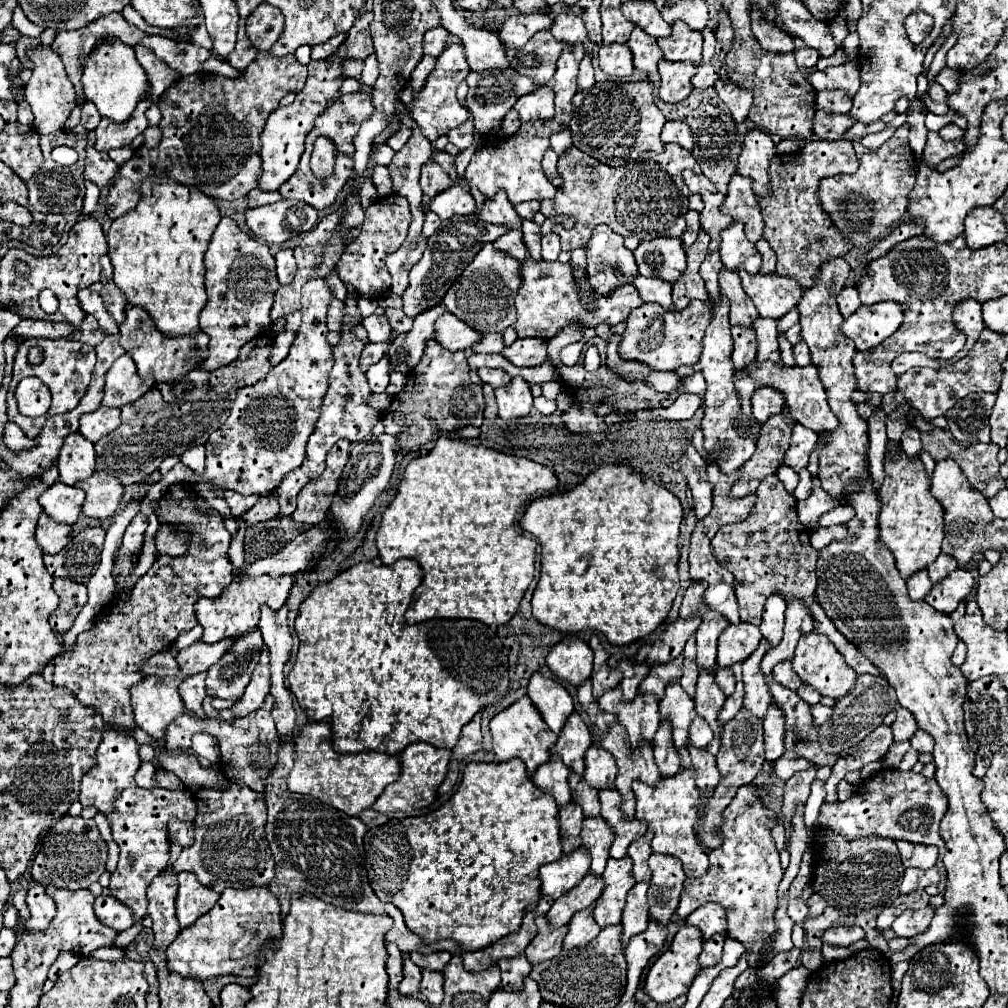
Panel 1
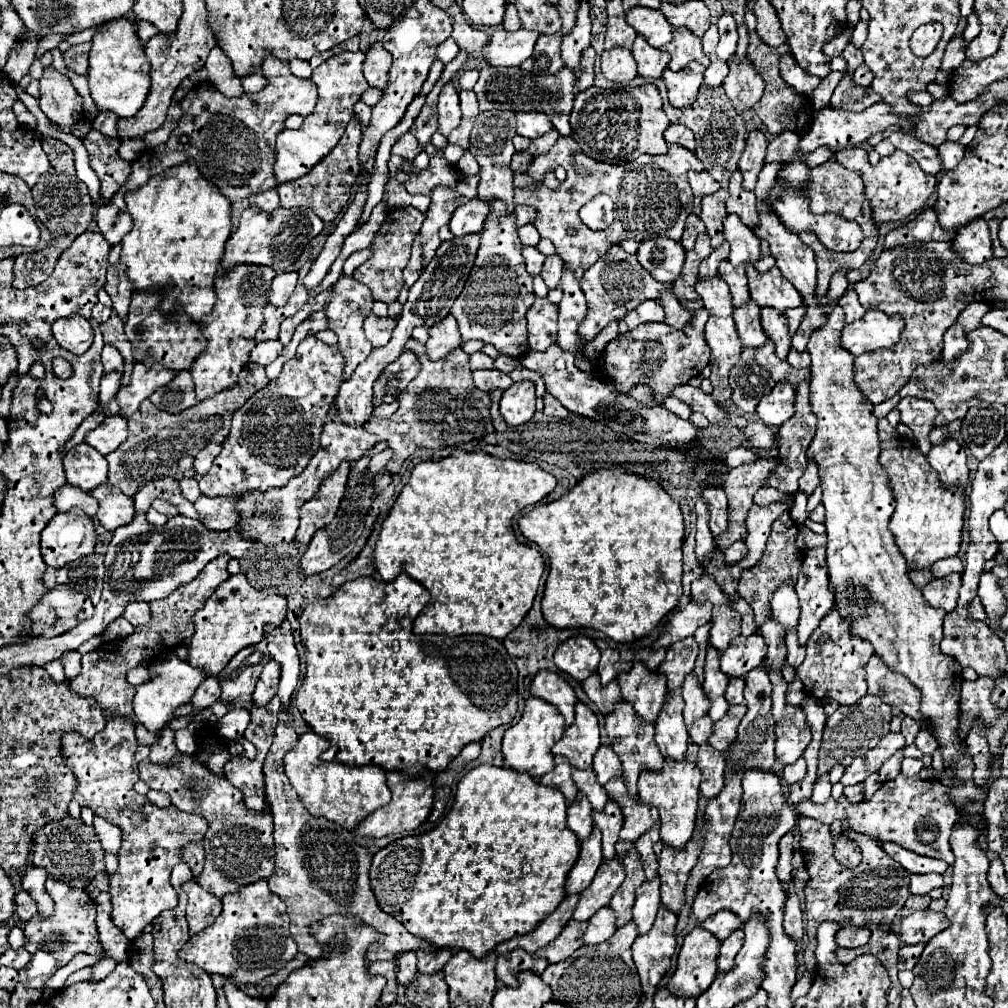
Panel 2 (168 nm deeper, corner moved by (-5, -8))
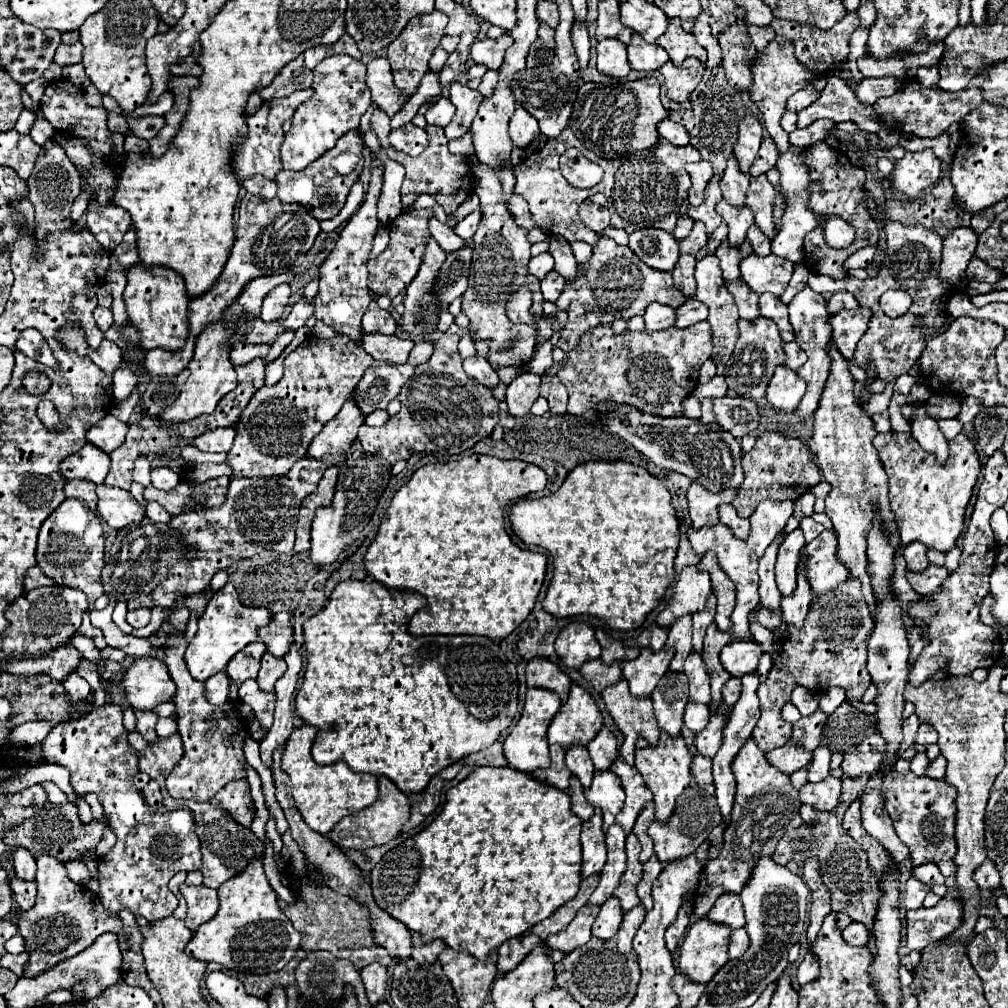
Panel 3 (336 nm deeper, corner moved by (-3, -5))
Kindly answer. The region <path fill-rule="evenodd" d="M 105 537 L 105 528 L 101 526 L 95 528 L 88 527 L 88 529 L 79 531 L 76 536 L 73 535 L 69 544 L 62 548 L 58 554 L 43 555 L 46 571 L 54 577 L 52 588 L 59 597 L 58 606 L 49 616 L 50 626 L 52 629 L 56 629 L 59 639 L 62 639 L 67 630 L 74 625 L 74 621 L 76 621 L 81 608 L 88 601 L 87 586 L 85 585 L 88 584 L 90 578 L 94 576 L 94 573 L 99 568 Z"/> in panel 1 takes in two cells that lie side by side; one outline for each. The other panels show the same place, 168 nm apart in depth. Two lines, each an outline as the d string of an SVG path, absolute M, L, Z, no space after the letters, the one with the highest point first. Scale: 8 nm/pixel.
M101 526L79 531L58 554L43 555L46 571L53 577L88 584L99 568L105 537L106 529Z
M54 577L52 588L59 597L59 604L50 613L49 623L52 629L56 629L57 637L62 639L88 601L87 586L67 578Z

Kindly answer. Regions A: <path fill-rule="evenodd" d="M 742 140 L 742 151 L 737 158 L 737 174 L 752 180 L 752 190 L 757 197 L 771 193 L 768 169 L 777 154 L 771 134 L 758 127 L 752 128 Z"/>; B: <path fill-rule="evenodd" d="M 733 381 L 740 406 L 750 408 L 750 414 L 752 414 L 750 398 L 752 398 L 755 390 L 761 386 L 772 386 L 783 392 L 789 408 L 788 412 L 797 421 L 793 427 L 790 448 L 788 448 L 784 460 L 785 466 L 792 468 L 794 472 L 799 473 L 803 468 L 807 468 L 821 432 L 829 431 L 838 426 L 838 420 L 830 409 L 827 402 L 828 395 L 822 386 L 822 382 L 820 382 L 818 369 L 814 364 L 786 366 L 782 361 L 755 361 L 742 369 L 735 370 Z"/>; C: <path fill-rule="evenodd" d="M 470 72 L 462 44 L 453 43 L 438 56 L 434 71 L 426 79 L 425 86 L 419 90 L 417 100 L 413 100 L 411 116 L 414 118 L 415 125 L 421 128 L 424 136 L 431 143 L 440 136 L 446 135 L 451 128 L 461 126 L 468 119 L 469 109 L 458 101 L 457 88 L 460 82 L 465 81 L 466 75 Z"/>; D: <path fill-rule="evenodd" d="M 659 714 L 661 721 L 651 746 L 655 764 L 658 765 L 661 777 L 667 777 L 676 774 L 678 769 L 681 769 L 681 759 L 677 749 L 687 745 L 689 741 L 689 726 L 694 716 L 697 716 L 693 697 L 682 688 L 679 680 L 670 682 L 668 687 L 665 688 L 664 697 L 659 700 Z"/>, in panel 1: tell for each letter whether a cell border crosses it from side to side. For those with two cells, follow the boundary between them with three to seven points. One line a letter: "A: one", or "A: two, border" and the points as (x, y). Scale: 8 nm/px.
A: one
B: two, border (797, 423), (799, 422), (813, 429), (819, 435)
C: one
D: two, border (661, 719), (668, 718), (670, 720), (670, 734), (673, 744), (677, 748)

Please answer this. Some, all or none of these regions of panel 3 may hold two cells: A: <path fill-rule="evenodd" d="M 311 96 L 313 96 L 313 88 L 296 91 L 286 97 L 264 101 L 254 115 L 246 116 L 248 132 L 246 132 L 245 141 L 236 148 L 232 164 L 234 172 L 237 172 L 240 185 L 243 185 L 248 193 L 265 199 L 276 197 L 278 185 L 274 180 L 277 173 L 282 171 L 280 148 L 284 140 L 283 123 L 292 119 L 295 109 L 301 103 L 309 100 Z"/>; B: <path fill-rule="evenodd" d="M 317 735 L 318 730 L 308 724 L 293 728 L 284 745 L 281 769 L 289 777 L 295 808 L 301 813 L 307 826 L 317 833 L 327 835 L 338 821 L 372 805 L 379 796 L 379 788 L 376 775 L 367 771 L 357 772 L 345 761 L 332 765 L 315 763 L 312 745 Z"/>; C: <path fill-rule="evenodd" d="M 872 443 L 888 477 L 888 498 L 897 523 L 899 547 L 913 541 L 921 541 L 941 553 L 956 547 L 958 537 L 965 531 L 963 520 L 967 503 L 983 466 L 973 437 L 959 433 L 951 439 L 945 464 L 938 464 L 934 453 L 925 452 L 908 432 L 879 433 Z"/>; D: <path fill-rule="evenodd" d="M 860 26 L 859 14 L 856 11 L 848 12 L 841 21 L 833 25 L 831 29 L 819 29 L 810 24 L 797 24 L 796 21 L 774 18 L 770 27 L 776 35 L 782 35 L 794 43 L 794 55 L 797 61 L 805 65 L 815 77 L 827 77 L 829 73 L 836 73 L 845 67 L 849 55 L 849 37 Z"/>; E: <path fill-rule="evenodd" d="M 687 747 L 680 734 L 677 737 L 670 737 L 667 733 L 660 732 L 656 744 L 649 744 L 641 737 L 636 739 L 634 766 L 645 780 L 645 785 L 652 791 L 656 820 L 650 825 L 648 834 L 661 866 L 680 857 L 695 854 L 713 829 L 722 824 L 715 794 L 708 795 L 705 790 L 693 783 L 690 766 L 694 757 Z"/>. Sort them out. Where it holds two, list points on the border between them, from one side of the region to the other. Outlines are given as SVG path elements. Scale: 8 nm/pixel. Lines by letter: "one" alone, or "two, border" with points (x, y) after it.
A: two, border (240, 180), (259, 173), (273, 180)
B: one
C: one
D: one
E: two, border (692, 783), (678, 796), (675, 808), (668, 819), (663, 821), (655, 820)

